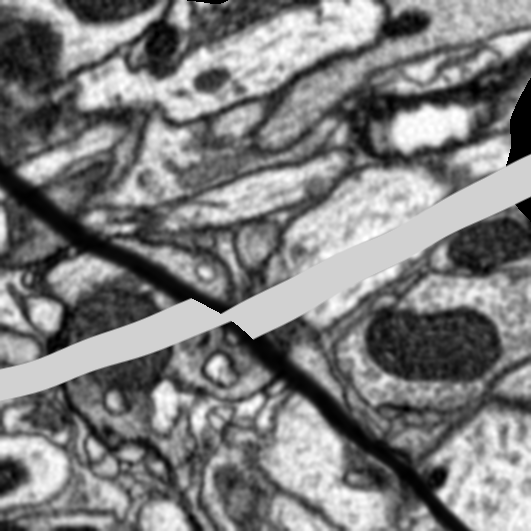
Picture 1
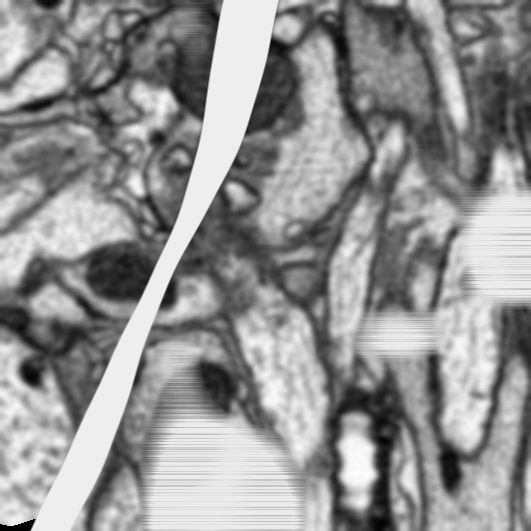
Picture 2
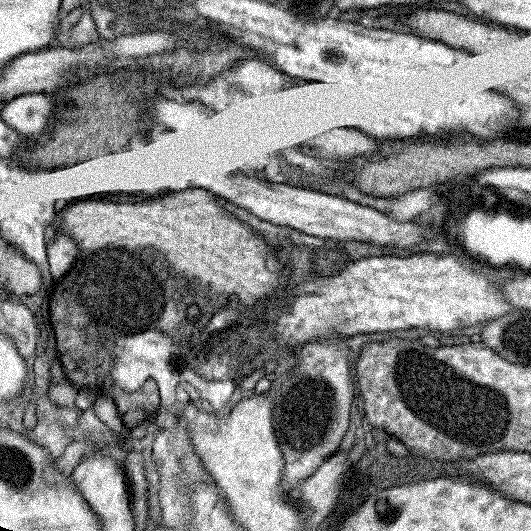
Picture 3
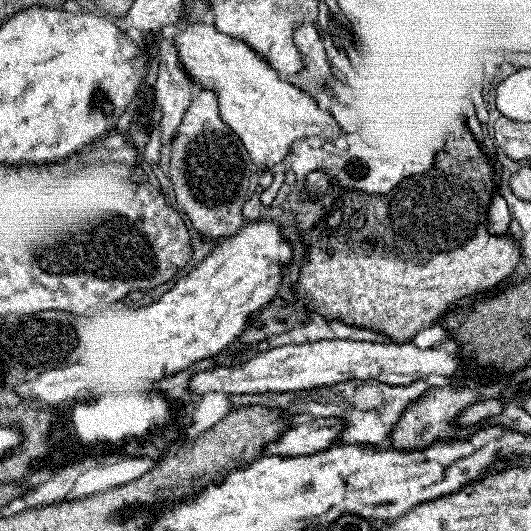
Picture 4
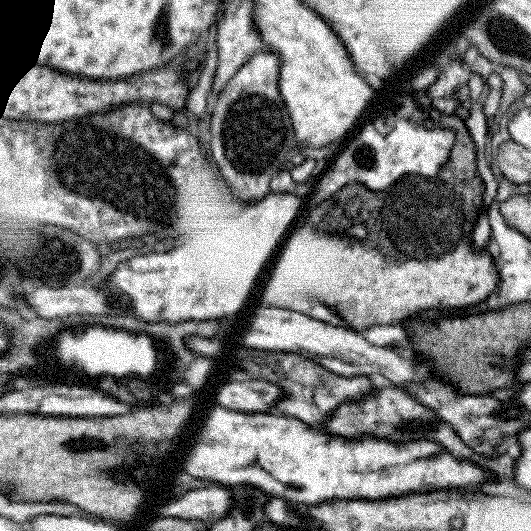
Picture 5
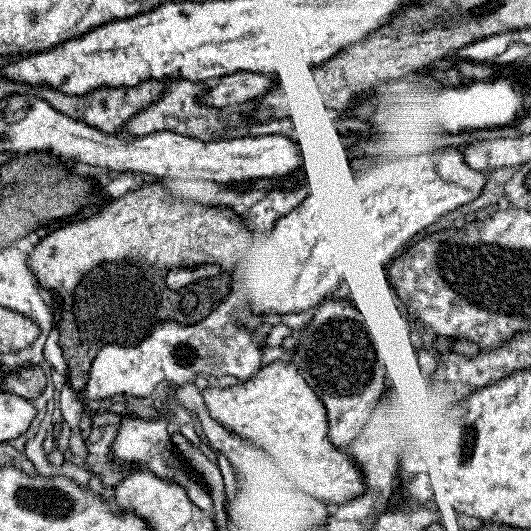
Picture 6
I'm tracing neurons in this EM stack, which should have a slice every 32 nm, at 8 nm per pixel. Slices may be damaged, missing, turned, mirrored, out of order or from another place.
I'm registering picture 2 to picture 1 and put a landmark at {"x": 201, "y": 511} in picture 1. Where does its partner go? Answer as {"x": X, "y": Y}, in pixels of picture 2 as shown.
{"x": 52, "y": 114}

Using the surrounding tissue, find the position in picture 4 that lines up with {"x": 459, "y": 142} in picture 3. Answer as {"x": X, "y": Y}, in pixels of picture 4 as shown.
{"x": 181, "y": 484}

